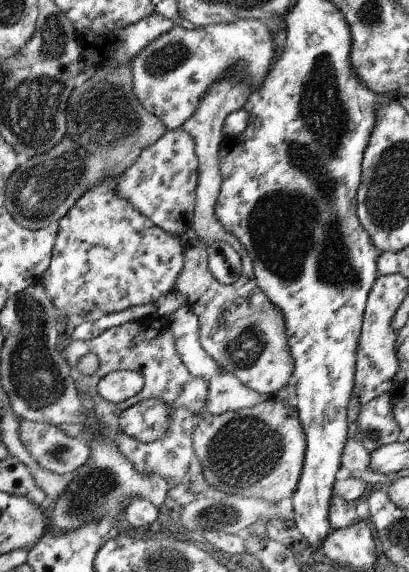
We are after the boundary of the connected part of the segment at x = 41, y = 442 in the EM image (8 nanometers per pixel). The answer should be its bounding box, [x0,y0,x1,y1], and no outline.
[20,419,90,473]

